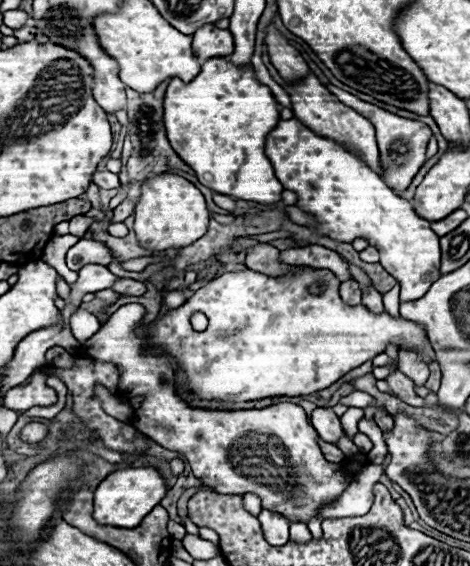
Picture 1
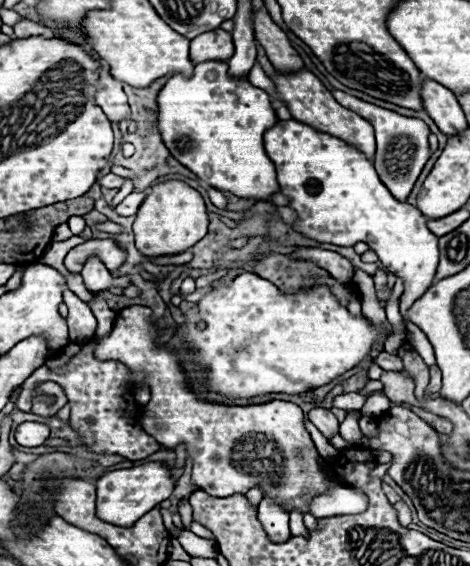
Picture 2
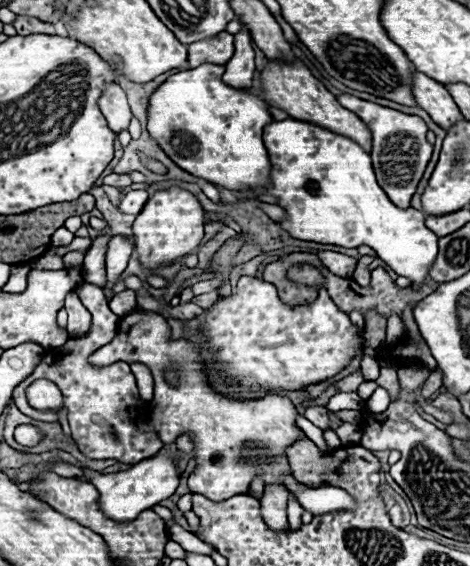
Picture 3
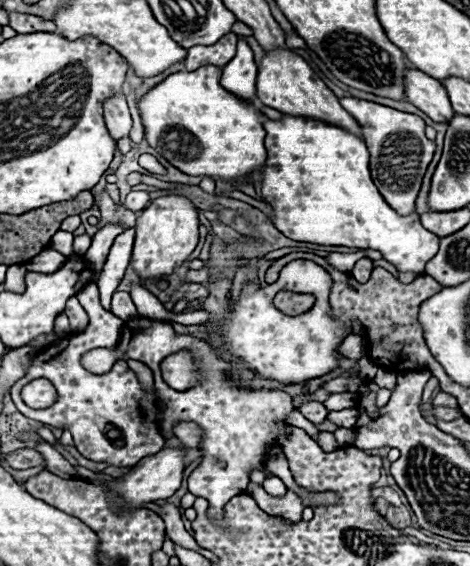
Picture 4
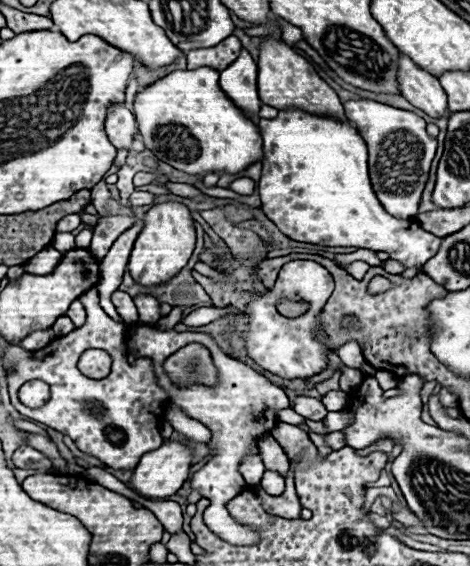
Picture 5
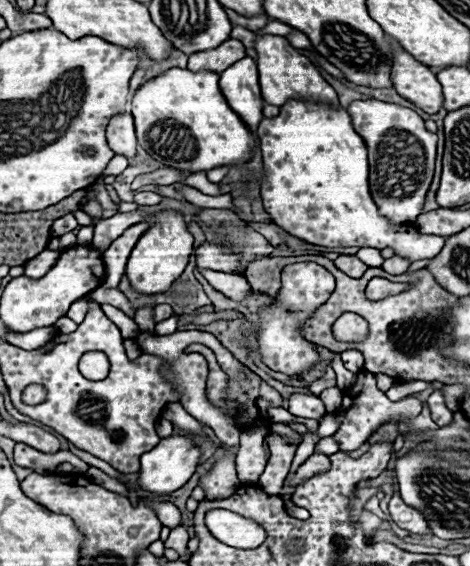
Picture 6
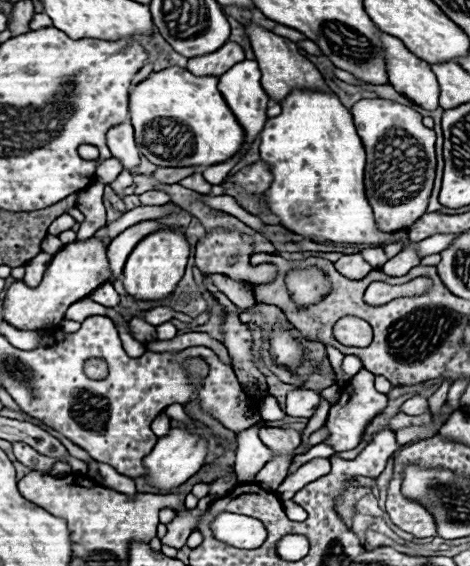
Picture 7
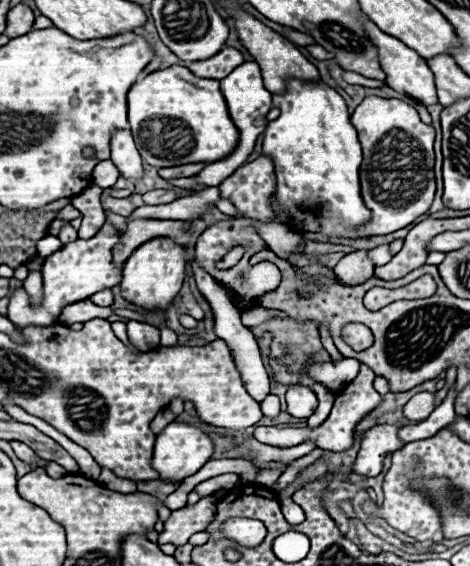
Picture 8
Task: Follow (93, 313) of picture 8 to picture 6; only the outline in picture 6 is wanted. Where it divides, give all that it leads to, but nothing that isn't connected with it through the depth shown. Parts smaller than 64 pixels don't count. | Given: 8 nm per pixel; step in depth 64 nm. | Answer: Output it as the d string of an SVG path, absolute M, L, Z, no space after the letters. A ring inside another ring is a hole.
M81 298L80 300L72 303L66 316L80 324L80 322L84 320L84 316L86 316L86 312L88 312L88 310L90 310L90 304L88 304L84 298Z

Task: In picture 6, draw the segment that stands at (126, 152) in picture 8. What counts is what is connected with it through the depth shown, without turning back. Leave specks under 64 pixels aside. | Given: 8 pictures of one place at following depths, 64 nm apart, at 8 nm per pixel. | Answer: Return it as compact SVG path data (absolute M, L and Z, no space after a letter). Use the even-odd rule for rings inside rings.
M118 114L114 120L110 120L110 126L106 128L106 140L108 146L114 150L114 154L122 154L128 160L136 156L136 136L134 136L134 120L130 114Z

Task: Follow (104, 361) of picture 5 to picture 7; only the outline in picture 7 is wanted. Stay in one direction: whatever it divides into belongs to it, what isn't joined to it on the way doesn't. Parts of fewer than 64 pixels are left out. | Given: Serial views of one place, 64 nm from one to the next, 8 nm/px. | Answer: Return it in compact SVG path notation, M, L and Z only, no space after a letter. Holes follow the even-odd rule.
M88 360L86 362L86 374L90 378L104 378L106 376L106 364L102 360Z

